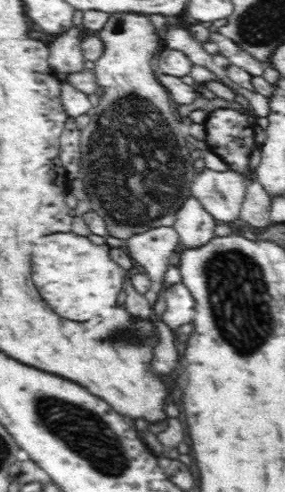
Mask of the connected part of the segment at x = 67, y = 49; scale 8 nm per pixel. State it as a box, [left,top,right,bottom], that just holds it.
[48,24,89,73]

